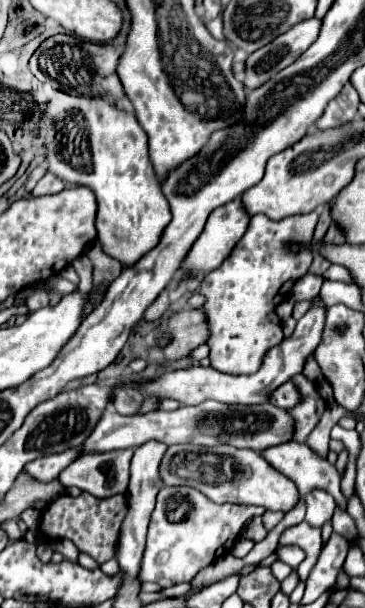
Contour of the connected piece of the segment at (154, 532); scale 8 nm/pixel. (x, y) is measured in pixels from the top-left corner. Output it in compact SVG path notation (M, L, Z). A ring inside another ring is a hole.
M162 487L156 499L156 507L150 515L148 539L142 557L142 569L138 571L138 581L152 581L164 587L190 581L214 559L230 553L246 521L262 515L264 511L266 509L256 505L218 505L192 487ZM232 535L234 543L228 543Z

